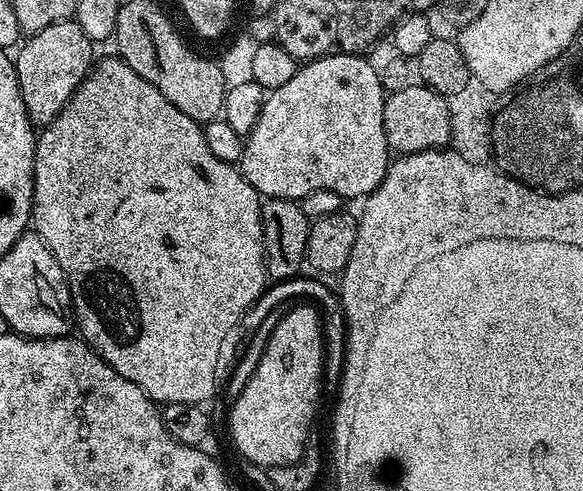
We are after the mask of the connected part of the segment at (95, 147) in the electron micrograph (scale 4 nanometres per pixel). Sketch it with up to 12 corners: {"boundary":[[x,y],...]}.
{"boundary":[[119,55],[36,137],[74,324],[157,405],[227,381],[262,197]]}

